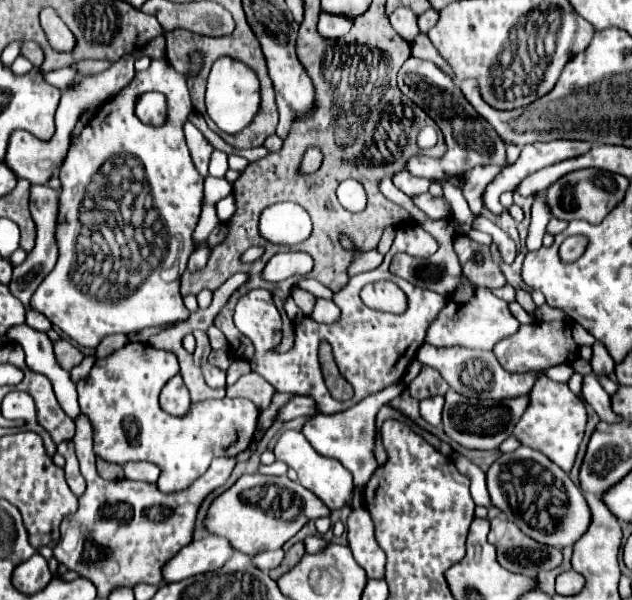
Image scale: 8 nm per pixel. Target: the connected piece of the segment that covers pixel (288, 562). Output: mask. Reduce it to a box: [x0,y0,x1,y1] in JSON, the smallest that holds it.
[268,543,306,579]

